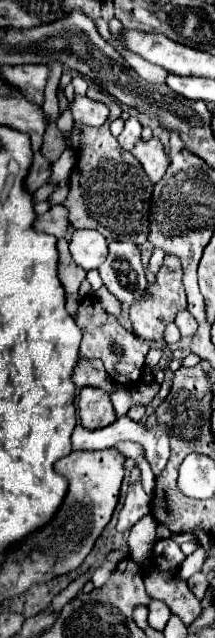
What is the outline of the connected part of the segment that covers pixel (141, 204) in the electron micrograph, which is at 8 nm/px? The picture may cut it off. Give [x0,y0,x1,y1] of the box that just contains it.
[64,85,152,245]

